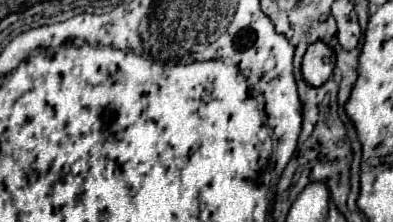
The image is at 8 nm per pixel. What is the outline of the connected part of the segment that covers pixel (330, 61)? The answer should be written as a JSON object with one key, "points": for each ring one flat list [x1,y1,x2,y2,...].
{"points":[[314,42,308,46,304,60,302,60,302,76,310,86,324,84,334,70,336,54,324,42]]}

